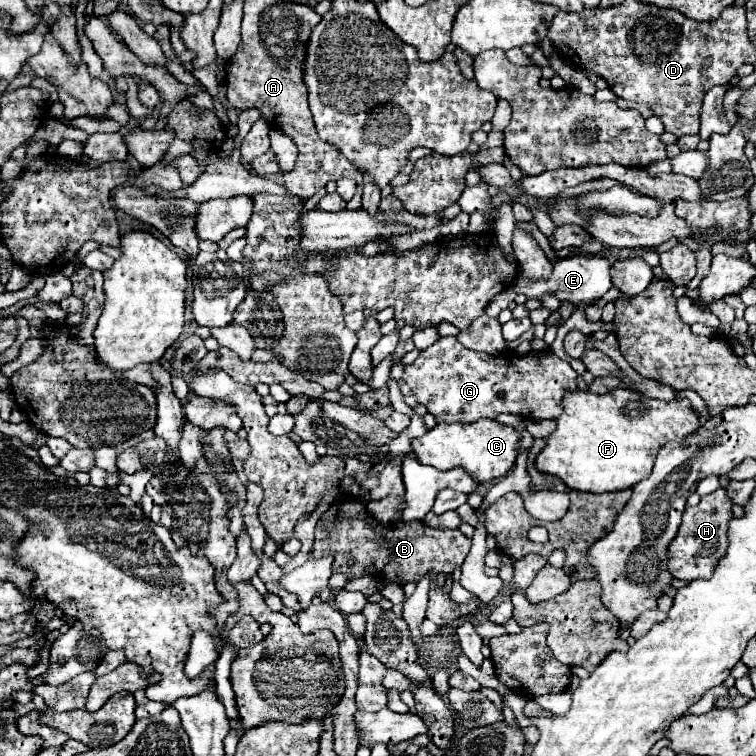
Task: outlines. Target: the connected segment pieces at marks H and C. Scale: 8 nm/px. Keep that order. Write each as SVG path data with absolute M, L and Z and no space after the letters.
M719 488L701 498L697 506L687 506L683 514L683 522L679 528L677 538L669 544L669 572L673 578L691 582L697 578L709 578L717 566L717 562L725 556L729 546L727 538L727 524L733 518L731 514L731 500L725 496L725 490Z
M489 418L473 424L439 422L433 430L413 440L413 450L421 464L429 464L439 470L463 466L471 476L475 476L473 480L489 482L493 478L503 478L513 468L519 454L519 440L521 434L517 430Z

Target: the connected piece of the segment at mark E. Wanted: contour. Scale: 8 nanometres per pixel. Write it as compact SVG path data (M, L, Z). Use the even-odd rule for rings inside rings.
M577 254L577 256L569 256L565 260L557 260L553 266L553 276L549 280L543 282L533 282L518 276L513 289L517 294L524 294L527 298L537 298L541 294L557 294L557 298L561 302L571 302L571 304L593 304L597 302L607 290L613 288L611 284L611 276L609 276L609 260L603 256L595 256L595 254Z

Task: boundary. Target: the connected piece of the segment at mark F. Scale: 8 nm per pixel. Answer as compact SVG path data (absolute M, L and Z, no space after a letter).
M617 388L601 396L593 392L571 392L563 398L563 414L555 422L557 428L547 438L547 446L537 456L535 466L539 472L555 474L571 490L583 492L615 492L635 486L651 474L655 456L663 444L685 440L689 434L701 428L701 420L693 412L687 398L663 402L627 388Z

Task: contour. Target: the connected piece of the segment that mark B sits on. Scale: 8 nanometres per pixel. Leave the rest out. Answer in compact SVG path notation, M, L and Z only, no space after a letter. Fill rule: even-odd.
M339 494L339 498L329 506L329 510L323 512L321 518L317 520L313 557L335 556L333 572L343 574L347 580L355 580L369 574L403 586L407 582L417 584L423 576L429 576L431 588L429 588L427 618L435 622L439 628L443 628L455 620L475 614L481 606L479 598L457 604L449 598L449 592L443 586L437 586L437 576L439 574L451 576L463 564L469 548L471 540L463 536L459 530L435 530L423 524L421 520L401 524L381 524L367 514L359 498Z

